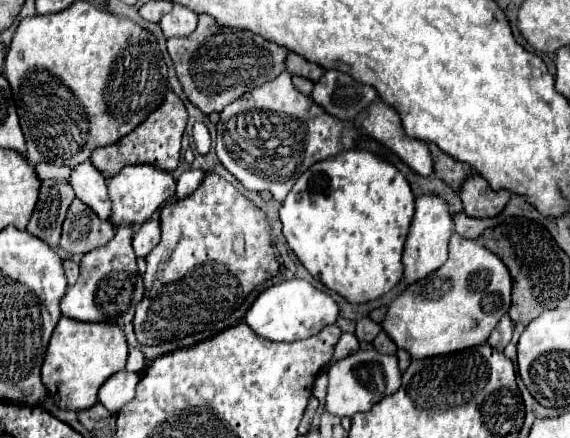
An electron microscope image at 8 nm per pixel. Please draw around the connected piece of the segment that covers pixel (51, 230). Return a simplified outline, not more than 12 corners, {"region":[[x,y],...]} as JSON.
{"region":[[42,180],[26,230],[56,248],[74,190]]}

